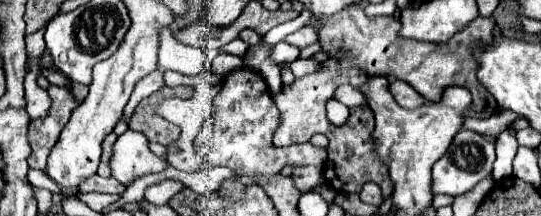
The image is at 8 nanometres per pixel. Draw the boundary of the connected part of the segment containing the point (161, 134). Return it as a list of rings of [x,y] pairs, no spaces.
[[[162,87],[150,97],[142,99],[136,107],[136,125],[130,125],[130,129],[140,131],[148,137],[150,143],[162,143],[162,145],[172,145],[180,137],[180,127],[168,123],[166,119],[156,115],[156,105],[162,99],[168,97],[182,97],[190,99],[194,95],[192,87]]]

